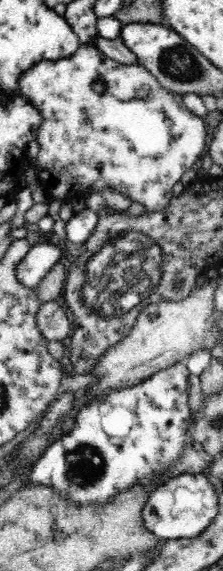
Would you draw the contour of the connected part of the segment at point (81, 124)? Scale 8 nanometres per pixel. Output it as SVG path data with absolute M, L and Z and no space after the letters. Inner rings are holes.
M80 44L79 50L70 55L69 58L61 58L57 61L37 62L31 66L27 72L21 74L16 82L18 91L23 98L27 98L37 109L41 115L41 122L37 129L36 141L39 143L40 149L35 159L37 166L38 182L49 194L50 200L60 200L62 202L69 201L73 203L73 198L84 199L90 191L91 185L96 184L98 190L102 190L104 186L112 186L117 190L124 192L133 199L133 202L139 202L145 205L149 211L161 210L169 204L169 200L173 197L171 187L175 182L181 180L181 176L187 172L199 160L199 156L205 152L205 138L207 138L207 129L203 123L202 117L191 112L183 102L183 95L173 92L159 84L159 81L142 65L121 65L111 58L108 58L104 52L101 52L94 44Z

